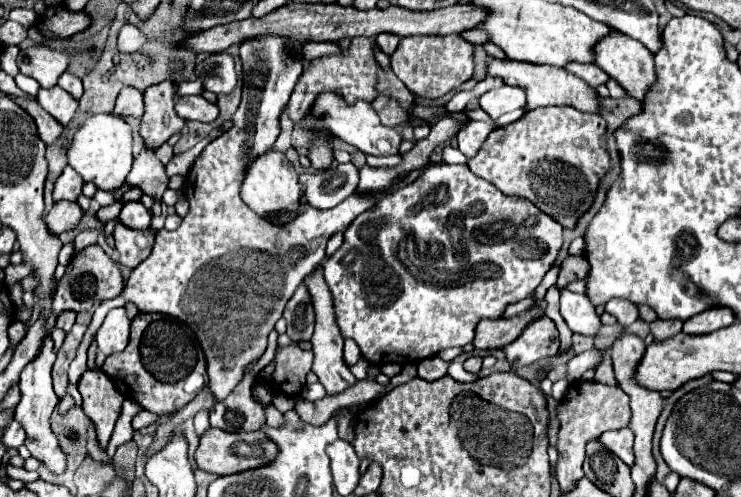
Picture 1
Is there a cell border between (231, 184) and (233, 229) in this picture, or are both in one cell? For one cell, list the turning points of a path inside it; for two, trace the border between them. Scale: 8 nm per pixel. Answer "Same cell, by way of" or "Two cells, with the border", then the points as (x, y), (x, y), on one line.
Same cell, by way of (230, 207)

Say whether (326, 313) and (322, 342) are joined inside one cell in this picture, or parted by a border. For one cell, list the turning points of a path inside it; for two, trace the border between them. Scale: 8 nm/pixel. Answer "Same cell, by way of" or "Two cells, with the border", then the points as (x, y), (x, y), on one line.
Same cell, by way of (327, 328)

